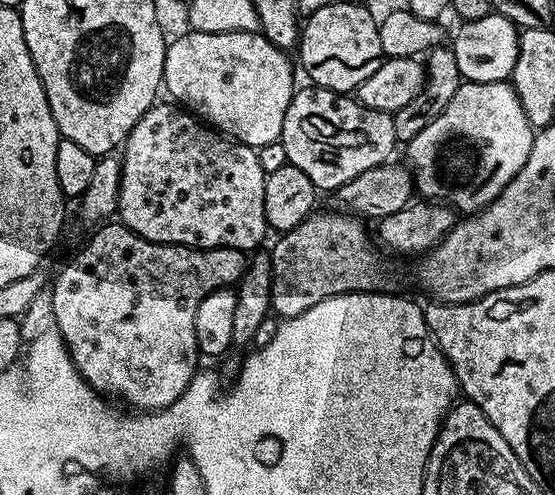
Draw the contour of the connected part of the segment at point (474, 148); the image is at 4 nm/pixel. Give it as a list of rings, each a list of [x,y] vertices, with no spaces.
[[[461,81],[458,92],[454,92],[454,97],[450,100],[450,104],[446,104],[446,108],[442,108],[442,112],[438,112],[438,116],[434,116],[434,120],[430,120],[430,124],[426,124],[426,128],[422,128],[422,132],[418,132],[418,136],[414,136],[414,140],[410,140],[406,144],[406,150],[408,150],[408,159],[406,159],[406,162],[412,172],[415,193],[419,195],[421,199],[438,202],[445,206],[451,206],[453,210],[464,216],[475,214],[477,210],[485,210],[485,208],[506,188],[506,184],[510,184],[510,180],[520,171],[522,164],[526,164],[526,160],[530,156],[533,137],[534,128],[530,124],[530,120],[526,120],[526,112],[522,112],[522,104],[514,92],[511,81]]]

